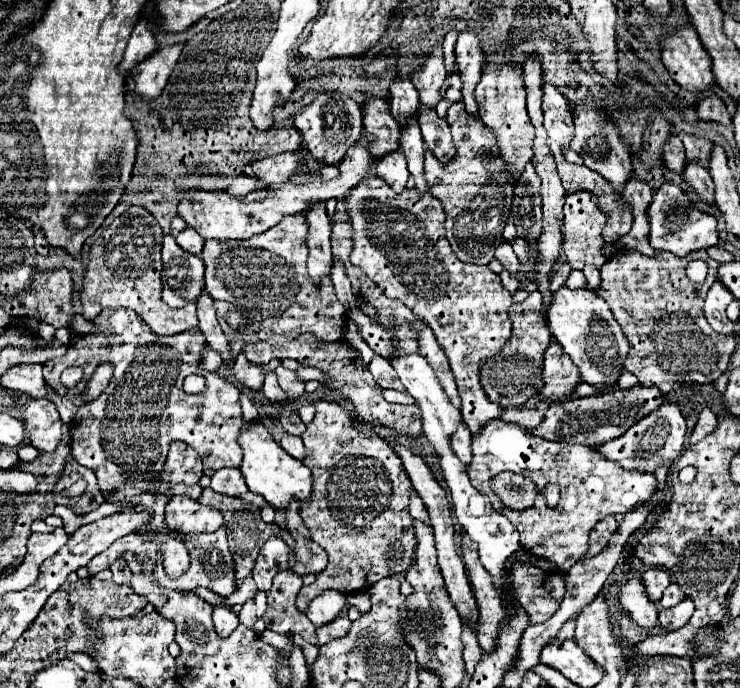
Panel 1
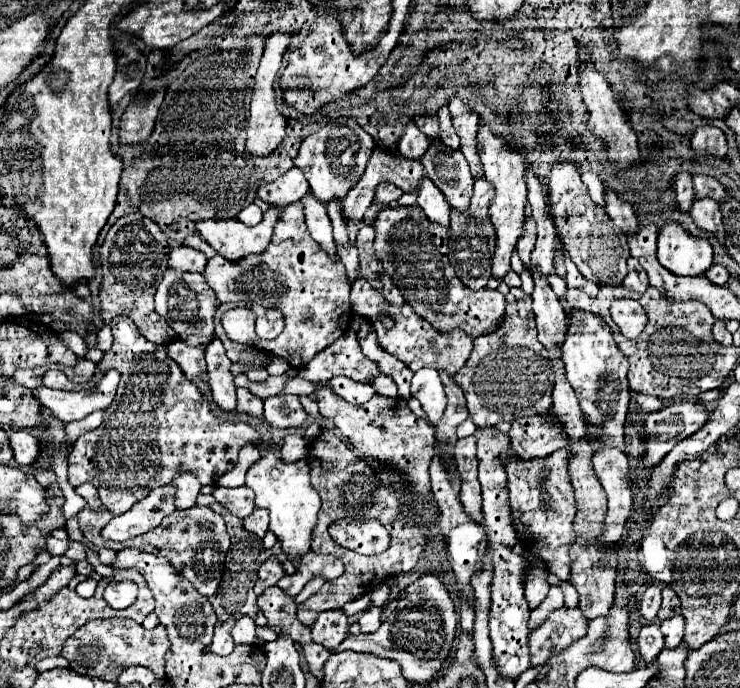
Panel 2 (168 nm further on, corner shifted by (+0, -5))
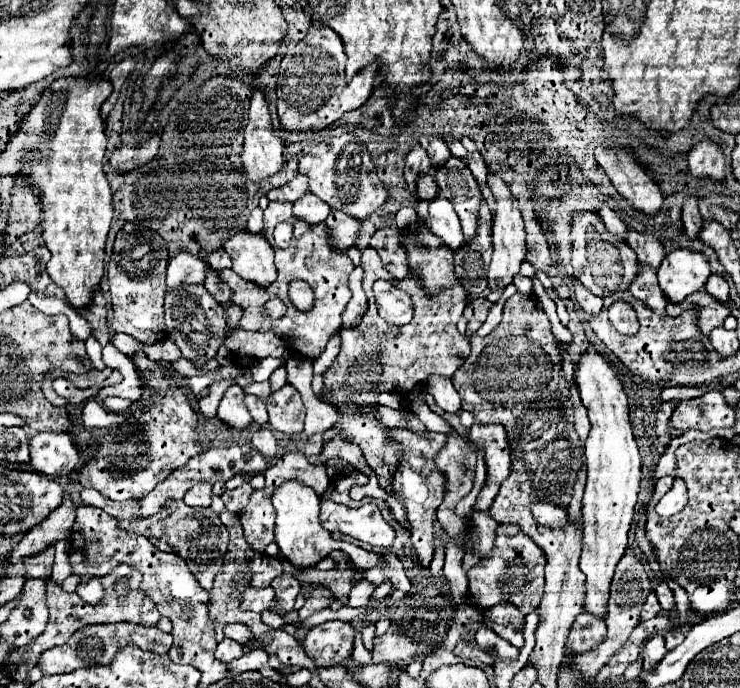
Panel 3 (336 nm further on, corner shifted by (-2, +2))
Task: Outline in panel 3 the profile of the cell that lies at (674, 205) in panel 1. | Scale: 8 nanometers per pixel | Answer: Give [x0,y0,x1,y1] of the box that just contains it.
[656,247,710,303]

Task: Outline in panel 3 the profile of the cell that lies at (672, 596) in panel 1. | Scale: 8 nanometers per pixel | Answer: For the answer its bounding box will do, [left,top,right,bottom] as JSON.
[654,581,676,611]

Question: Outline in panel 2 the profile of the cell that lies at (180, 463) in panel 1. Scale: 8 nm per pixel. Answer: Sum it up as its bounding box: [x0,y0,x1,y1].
[174,474,202,510]

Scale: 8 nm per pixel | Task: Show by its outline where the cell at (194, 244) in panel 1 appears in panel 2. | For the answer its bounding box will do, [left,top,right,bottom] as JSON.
[168,246,206,272]

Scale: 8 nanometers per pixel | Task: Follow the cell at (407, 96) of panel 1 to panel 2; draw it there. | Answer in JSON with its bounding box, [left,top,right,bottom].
[398,122,430,160]

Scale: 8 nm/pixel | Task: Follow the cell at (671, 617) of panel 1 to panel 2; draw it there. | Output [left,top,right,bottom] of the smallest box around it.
[660,616,684,648]

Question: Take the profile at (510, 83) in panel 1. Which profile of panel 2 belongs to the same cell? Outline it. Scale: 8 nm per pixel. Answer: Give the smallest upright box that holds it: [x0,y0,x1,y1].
[478,124,526,280]

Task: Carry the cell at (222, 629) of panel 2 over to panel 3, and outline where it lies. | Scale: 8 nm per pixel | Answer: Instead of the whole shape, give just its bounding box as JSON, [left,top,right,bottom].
[216,639,244,663]

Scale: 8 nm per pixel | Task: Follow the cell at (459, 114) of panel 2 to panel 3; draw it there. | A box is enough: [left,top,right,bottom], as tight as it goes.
[462,137,496,213]

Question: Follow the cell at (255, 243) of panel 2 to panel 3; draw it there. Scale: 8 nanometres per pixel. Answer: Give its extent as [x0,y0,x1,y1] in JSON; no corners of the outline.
[224,231,276,287]

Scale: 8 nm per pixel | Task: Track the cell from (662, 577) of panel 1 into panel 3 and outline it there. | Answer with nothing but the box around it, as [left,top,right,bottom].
[640,593,660,621]

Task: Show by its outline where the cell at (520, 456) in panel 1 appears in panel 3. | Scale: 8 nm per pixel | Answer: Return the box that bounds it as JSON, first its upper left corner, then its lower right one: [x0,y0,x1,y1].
[532,499,566,529]

